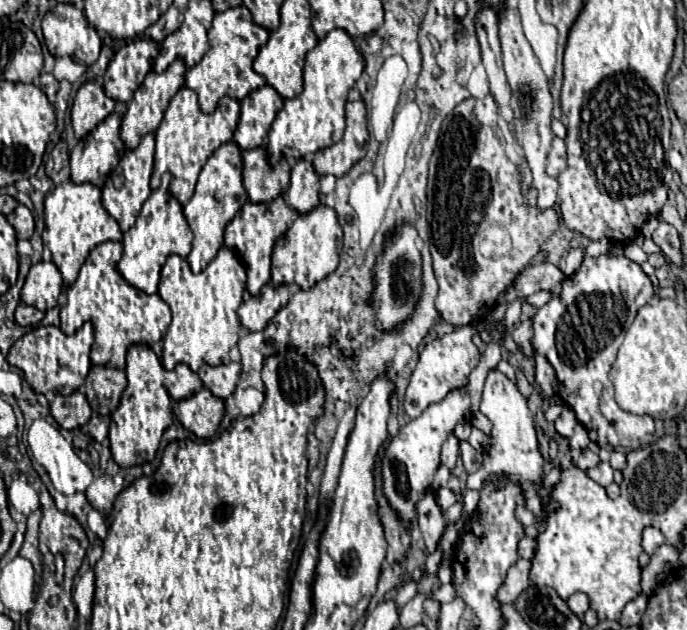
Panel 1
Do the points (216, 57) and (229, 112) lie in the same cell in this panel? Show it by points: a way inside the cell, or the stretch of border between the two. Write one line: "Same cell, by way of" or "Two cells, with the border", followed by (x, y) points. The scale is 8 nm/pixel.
Two cells, with the border (185, 85), (197, 93), (198, 105), (205, 114), (214, 112), (218, 103), (225, 96), (230, 96), (240, 101)

